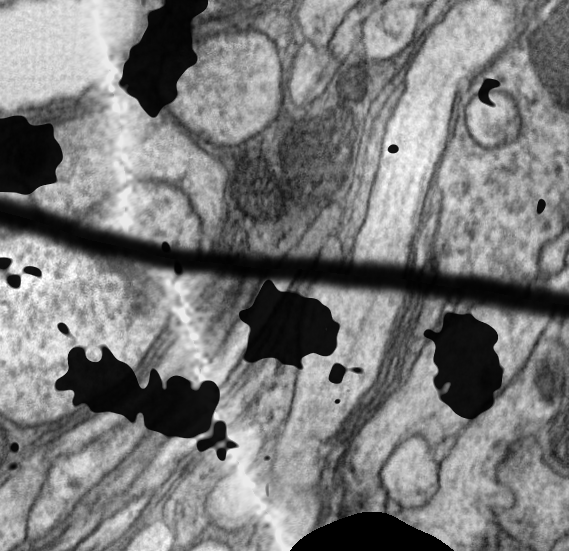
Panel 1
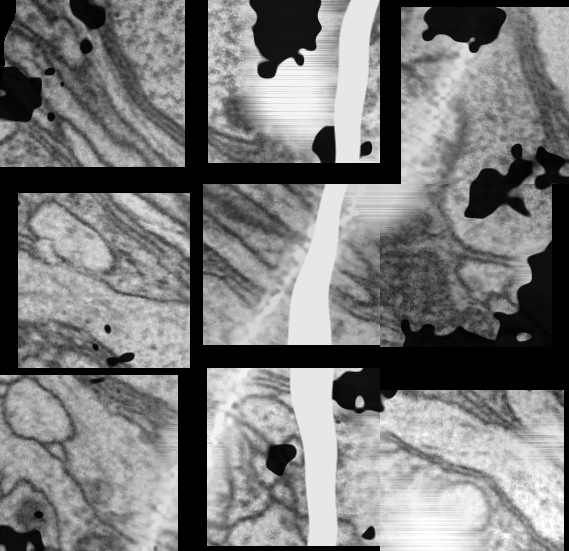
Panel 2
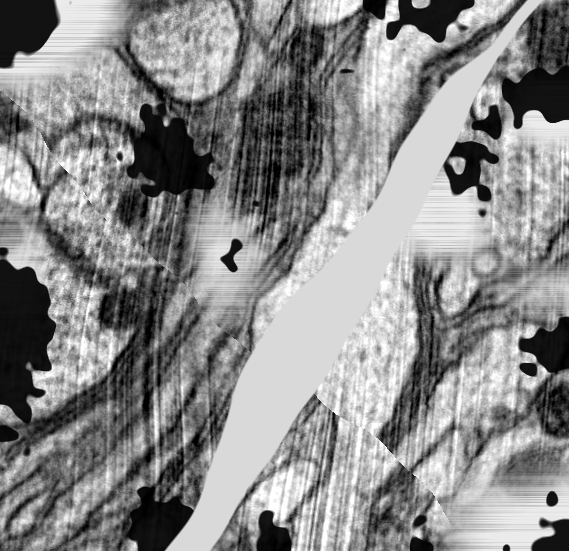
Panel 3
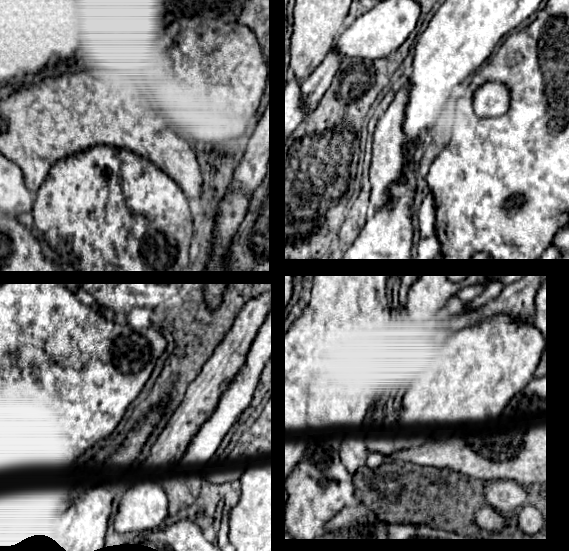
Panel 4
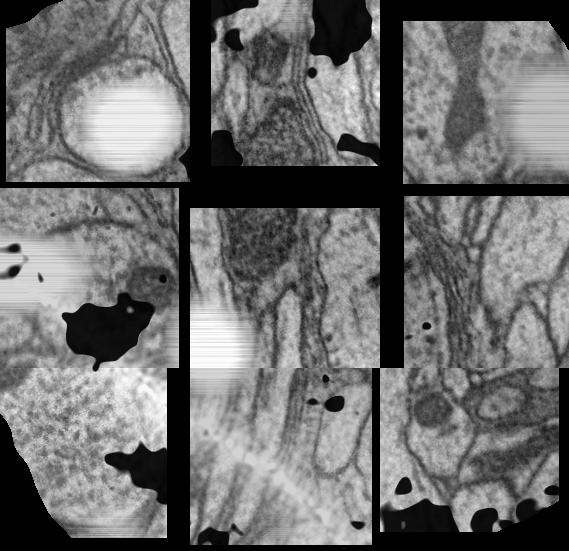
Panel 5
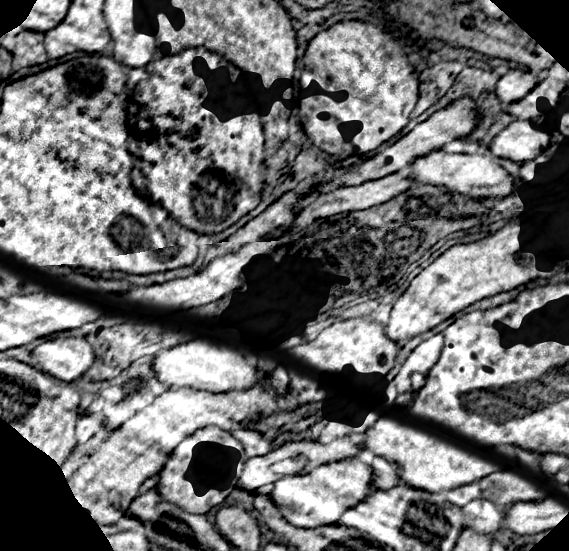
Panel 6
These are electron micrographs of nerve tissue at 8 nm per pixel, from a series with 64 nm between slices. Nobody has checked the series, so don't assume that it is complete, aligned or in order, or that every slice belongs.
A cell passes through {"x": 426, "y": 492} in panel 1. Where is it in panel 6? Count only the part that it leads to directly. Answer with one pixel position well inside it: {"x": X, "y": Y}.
{"x": 321, "y": 498}

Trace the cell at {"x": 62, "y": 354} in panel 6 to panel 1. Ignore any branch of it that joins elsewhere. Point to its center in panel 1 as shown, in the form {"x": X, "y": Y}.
{"x": 152, "y": 544}

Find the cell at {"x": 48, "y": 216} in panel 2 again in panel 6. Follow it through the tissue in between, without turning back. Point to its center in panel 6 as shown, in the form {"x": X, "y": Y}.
{"x": 208, "y": 364}

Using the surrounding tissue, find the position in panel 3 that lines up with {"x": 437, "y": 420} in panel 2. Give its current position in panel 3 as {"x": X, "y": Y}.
{"x": 368, "y": 101}

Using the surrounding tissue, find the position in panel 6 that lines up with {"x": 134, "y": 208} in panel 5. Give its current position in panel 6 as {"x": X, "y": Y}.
{"x": 281, "y": 149}

